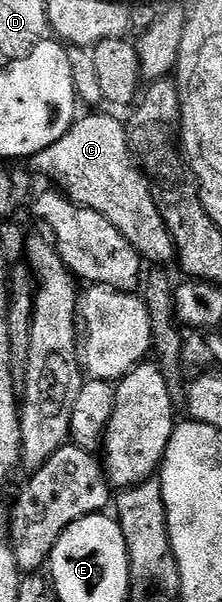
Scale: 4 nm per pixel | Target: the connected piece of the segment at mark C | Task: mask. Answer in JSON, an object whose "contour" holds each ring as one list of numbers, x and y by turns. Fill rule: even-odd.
{"contour":[[102,111,91,112,94,113,91,117,79,116,58,142,34,155,34,169,48,180,55,181,58,184,55,186,75,205,96,211,96,215,104,215,104,219,108,219,108,223,132,243,143,262,173,262,176,257,174,240,164,219,160,219,160,211,156,211,150,182,130,154,126,125,98,112]]}

